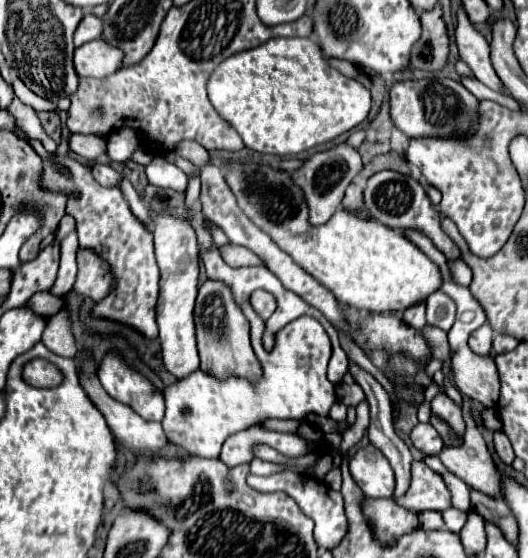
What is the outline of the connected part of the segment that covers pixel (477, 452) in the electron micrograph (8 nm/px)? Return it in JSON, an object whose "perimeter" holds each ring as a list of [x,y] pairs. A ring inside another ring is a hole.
{"perimeter":[[[461,394],[461,396],[463,397],[462,416],[466,424],[463,443],[457,445],[457,447],[445,447],[443,453],[439,453],[439,459],[443,461],[443,465],[445,465],[451,473],[455,473],[459,479],[463,479],[463,481],[469,485],[469,489],[481,491],[483,495],[497,499],[497,497],[503,495],[503,489],[501,489],[501,487],[503,487],[503,485],[501,485],[501,473],[497,471],[497,467],[495,467],[495,463],[493,463],[487,447],[485,447],[485,439],[483,439],[479,427],[475,425],[475,421],[473,421],[470,415],[472,407],[471,398],[464,394]]]}

